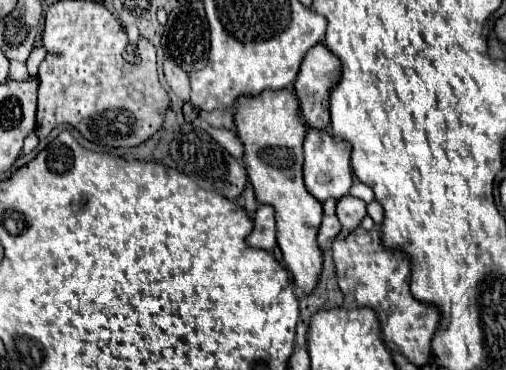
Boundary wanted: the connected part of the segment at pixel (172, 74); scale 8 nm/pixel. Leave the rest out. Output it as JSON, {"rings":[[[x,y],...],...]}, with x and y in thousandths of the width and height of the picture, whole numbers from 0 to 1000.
{"rings":[[[324,159],[324,208],[332,219],[332,230],[340,235],[340,246],[360,268],[372,273],[375,268],[375,219],[372,219],[372,197],[348,176],[340,159]]]}

